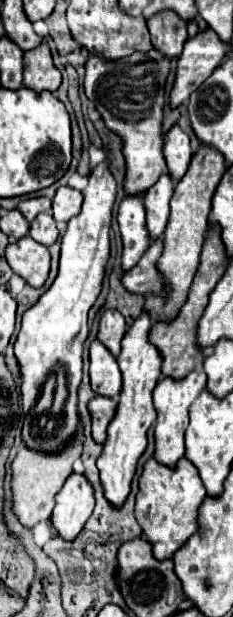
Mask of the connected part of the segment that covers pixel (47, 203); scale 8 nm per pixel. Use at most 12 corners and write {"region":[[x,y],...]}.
{"region":[[44,196],[20,200],[18,210],[28,222],[40,212],[52,212],[52,200]]}

